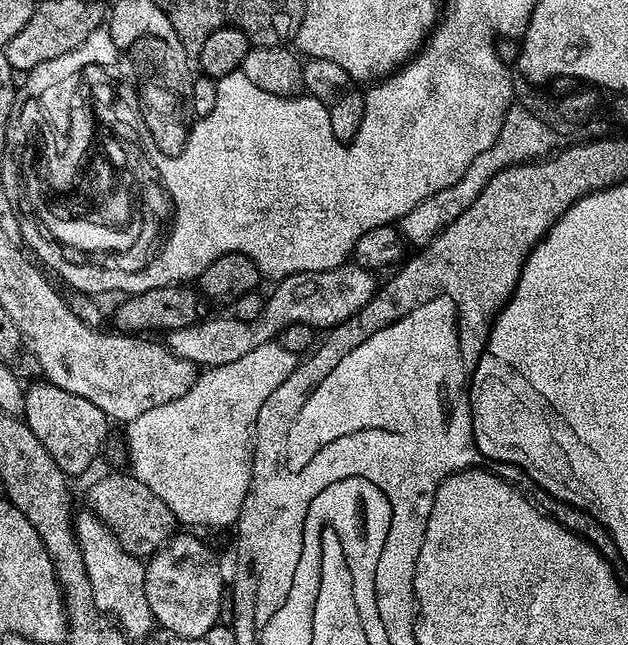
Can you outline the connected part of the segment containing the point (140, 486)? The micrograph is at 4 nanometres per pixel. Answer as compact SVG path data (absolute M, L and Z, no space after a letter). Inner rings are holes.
M127 471L124 472L112 472L94 481L88 492L87 507L115 534L127 552L147 558L168 543L174 532L174 517L170 506L166 506L166 502L162 502L162 498L158 498L150 486Z

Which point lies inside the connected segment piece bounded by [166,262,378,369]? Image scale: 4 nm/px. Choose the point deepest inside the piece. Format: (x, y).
(324, 299)

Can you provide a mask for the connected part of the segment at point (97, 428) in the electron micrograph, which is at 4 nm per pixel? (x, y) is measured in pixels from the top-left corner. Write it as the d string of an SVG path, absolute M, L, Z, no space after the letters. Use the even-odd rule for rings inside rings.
M43 378L37 379L25 387L22 419L25 424L30 426L30 430L34 430L34 438L38 438L38 442L42 442L42 446L46 446L46 454L50 454L50 458L54 458L56 465L69 478L82 475L95 462L96 455L104 448L104 442L108 438L108 424L110 425L109 417L105 416L102 410L98 410L98 406L94 406L94 402L78 398L78 394L70 394L66 390L62 390L62 386L54 386Z

